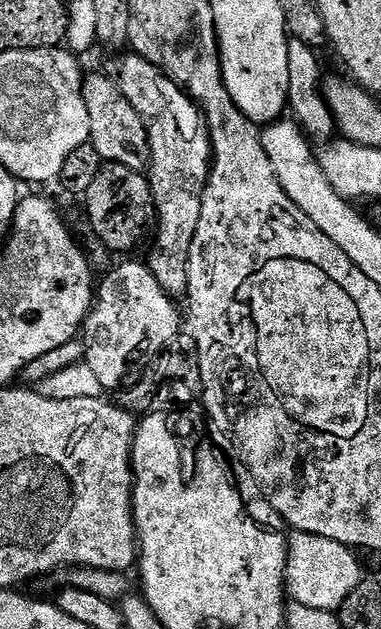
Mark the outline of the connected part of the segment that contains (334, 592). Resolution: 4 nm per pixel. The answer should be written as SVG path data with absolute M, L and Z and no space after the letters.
M292 532L287 542L286 580L290 584L292 581L299 588L298 596L307 605L337 611L365 576L365 569L359 566L354 555L356 556L348 546L333 539L325 539L312 533Z

